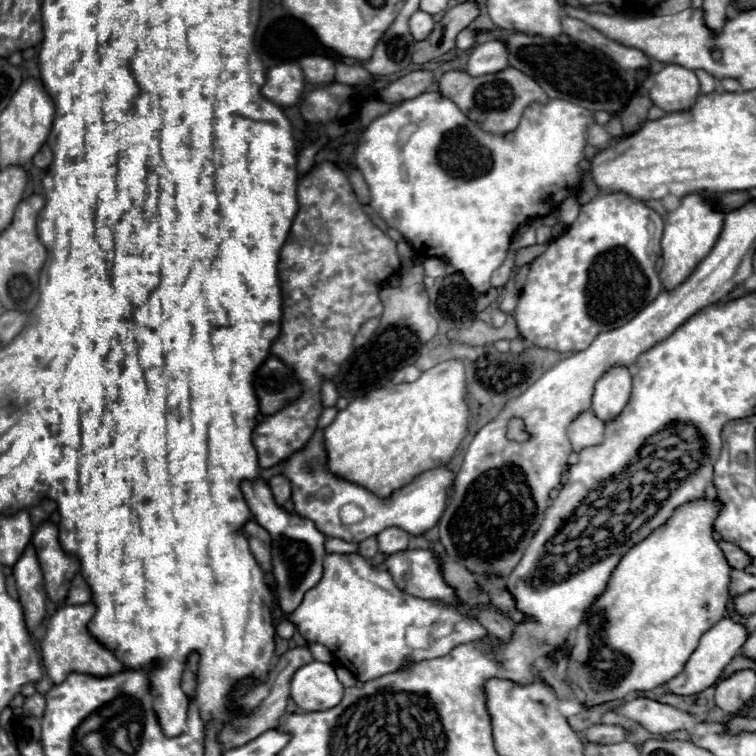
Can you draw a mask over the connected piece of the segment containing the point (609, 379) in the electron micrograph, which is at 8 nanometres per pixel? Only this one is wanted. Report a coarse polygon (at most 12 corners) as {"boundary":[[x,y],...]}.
{"boundary":[[625,366],[611,368],[593,392],[599,420],[615,420],[631,394]]}

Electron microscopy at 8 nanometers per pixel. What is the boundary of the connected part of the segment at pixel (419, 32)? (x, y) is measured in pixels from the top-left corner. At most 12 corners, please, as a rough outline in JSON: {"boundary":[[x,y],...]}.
{"boundary":[[417,10],[409,20],[415,40],[425,40],[435,26],[431,14]]}

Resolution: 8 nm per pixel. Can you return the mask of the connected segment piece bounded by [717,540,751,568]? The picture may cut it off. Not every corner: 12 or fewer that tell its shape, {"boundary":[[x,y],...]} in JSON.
{"boundary":[[719,540],[731,568],[745,568],[751,558],[739,546]]}

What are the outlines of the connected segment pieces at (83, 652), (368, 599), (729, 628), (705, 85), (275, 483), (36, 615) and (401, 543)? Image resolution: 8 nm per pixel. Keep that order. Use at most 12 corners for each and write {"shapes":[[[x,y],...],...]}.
{"shapes":[[[93,602],[67,604],[41,642],[53,684],[123,670],[89,634]],[[327,554],[291,620],[367,682],[487,636],[463,616],[429,648],[409,624],[443,602],[399,590],[359,554]],[[731,618],[699,640],[683,672],[663,686],[691,696],[713,686],[749,632]],[[695,70],[701,92],[715,90],[715,78],[705,70]],[[283,476],[271,478],[269,488],[275,502],[283,506],[291,496],[291,482]],[[33,544],[15,562],[19,602],[29,630],[45,616],[43,574]],[[401,528],[377,534],[385,556],[405,550],[409,534]]]}

